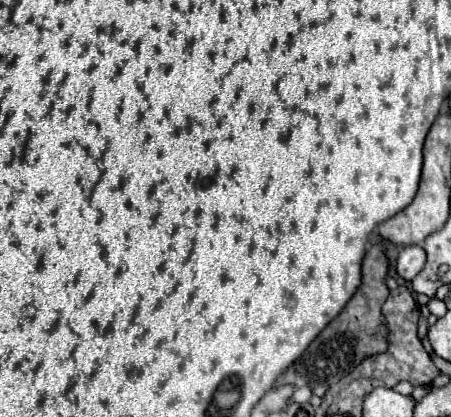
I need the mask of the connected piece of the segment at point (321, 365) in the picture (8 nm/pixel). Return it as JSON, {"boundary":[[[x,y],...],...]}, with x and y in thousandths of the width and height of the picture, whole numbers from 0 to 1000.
{"boundary":[[[823,590],[805,619],[800,638],[800,686],[783,705],[783,715],[769,724],[769,734],[756,743],[756,753],[690,820],[690,830],[676,839],[676,849],[654,863],[636,892],[614,911],[614,926],[645,921],[654,930],[663,926],[703,926],[703,921],[743,921],[752,916],[765,892],[774,897],[787,887],[805,859],[840,849],[858,839],[858,791],[849,777],[845,758],[845,729],[863,710],[863,695],[854,686],[854,662],[858,662],[858,619],[849,595]]]}

